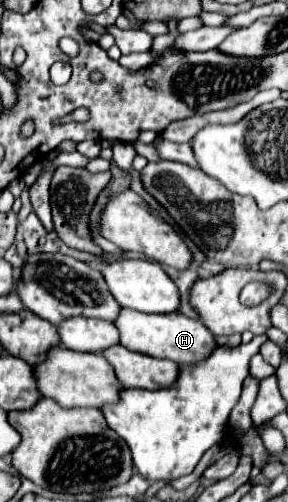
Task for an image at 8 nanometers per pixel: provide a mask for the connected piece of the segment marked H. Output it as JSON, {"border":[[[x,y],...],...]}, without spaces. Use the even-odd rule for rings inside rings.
{"border":[[[120,308],[120,314],[114,320],[114,326],[120,332],[120,344],[122,346],[126,346],[134,352],[140,352],[140,354],[148,354],[148,356],[156,356],[156,358],[168,358],[168,360],[174,360],[178,364],[198,362],[198,360],[210,356],[212,350],[216,348],[212,332],[200,320],[186,318],[178,312],[144,314],[144,312],[134,312],[130,308]]]}

